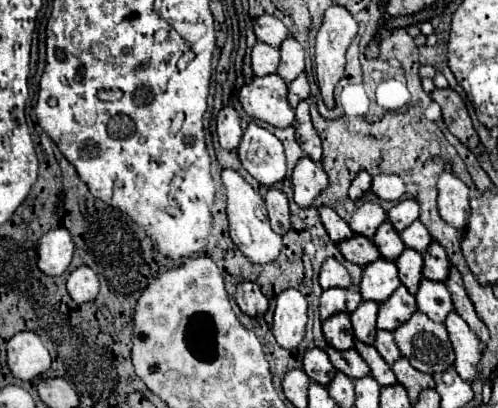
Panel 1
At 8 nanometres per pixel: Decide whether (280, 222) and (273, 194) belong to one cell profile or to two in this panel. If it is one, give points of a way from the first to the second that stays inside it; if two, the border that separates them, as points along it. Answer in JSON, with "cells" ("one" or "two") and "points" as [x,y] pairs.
{"cells":"one","points":[[279,208]]}

